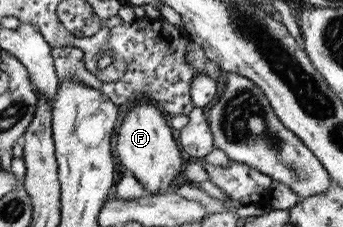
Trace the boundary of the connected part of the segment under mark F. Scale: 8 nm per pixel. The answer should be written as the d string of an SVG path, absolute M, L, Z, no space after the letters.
M136 101L124 114L118 136L116 136L116 156L120 164L142 184L148 196L162 196L172 188L172 180L180 172L180 150L175 131L168 126L168 120L160 109L146 101Z

